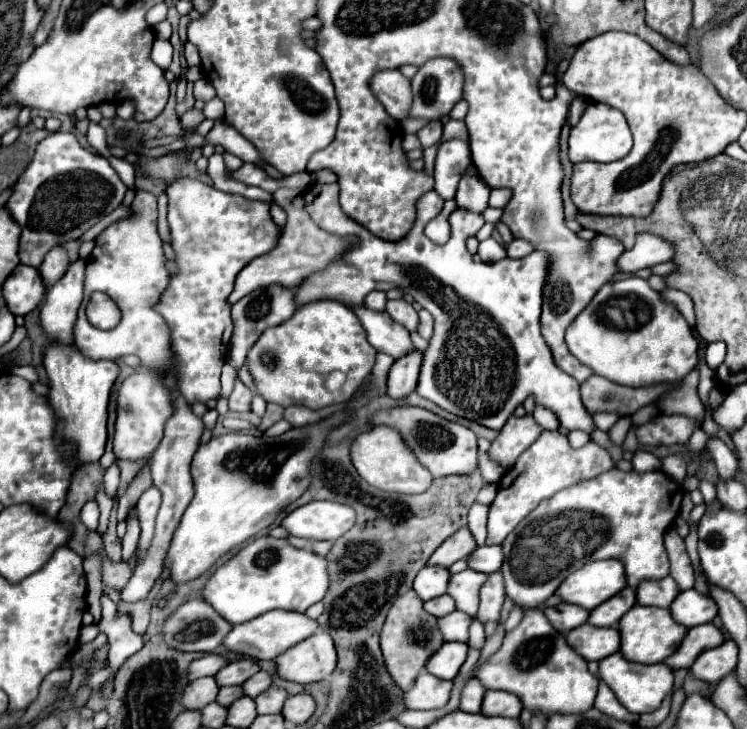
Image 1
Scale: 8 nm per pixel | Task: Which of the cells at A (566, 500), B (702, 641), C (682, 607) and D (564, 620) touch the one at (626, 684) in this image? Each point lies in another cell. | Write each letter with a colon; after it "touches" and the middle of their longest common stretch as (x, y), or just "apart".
A: apart
B: touches (668, 666)
C: apart
D: apart

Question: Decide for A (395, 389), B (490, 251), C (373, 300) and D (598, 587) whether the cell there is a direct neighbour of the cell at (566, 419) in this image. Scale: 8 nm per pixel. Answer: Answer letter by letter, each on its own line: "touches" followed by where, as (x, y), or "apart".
A: touches (419, 376)
B: touches (491, 262)
C: touches (370, 292)
D: apart

